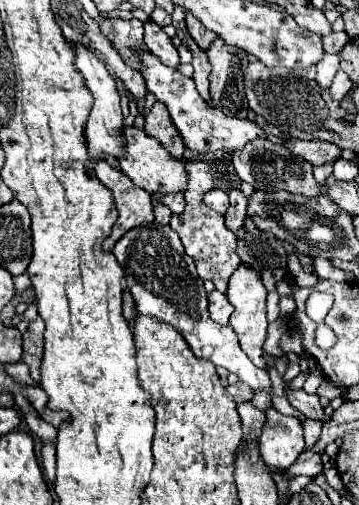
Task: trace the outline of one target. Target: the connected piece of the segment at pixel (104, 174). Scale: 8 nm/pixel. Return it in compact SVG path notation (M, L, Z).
M107 161L95 163L95 175L105 187L113 191L115 205L119 211L119 219L113 225L113 235L103 243L103 249L111 251L115 241L121 239L131 227L155 219L153 197L145 189L129 183L129 179L125 179L125 173L111 167Z

